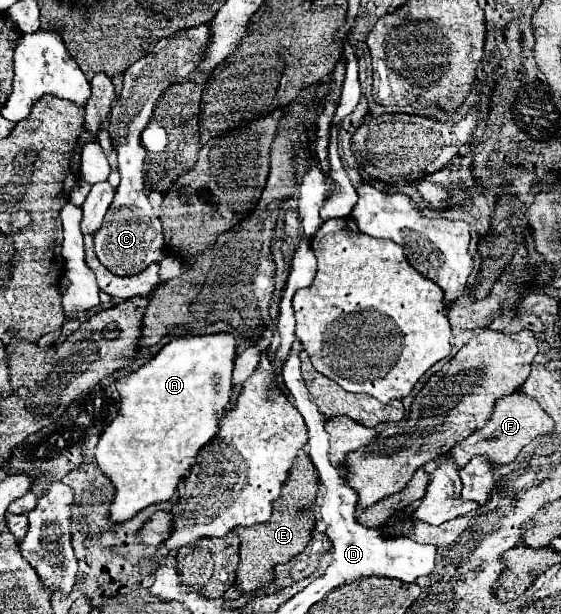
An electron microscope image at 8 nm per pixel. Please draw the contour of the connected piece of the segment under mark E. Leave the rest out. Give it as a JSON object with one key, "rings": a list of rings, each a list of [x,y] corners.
{"rings":[[[301,452],[301,456],[297,456],[297,464],[293,464],[293,472],[289,472],[285,488],[281,488],[281,496],[273,502],[273,516],[265,524],[259,526],[255,524],[253,528],[237,528],[241,548],[235,586],[239,588],[241,594],[253,592],[263,584],[269,584],[273,580],[275,564],[289,562],[305,548],[311,536],[311,528],[315,524],[315,494],[317,494],[317,470],[307,452]]]}

